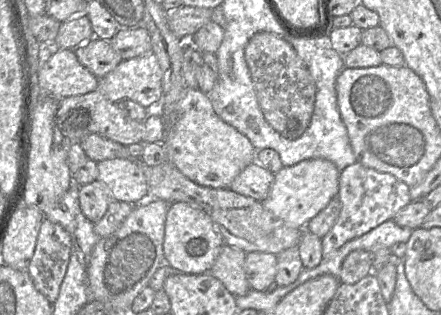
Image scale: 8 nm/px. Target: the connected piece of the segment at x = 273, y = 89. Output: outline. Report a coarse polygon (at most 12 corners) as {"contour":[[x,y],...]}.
{"contour":[[255,33],[244,57],[266,121],[310,124],[315,82],[289,42]]}

